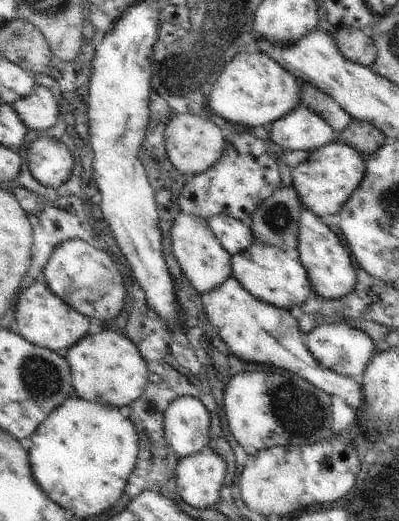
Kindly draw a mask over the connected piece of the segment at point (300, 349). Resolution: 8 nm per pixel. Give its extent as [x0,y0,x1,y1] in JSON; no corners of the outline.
[202,274,363,409]

